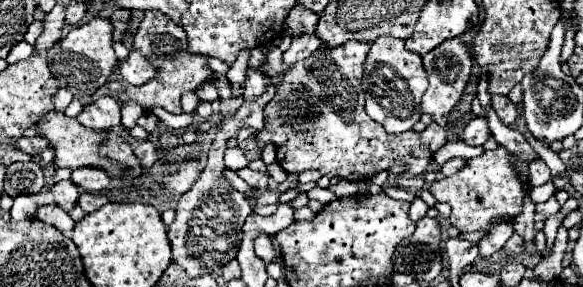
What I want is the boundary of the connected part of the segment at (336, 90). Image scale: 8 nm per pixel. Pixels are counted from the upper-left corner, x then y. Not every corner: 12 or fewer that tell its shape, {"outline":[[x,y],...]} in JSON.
{"outline":[[371,43],[321,47],[275,79],[265,127],[287,173],[367,181],[417,131],[365,115]]}

